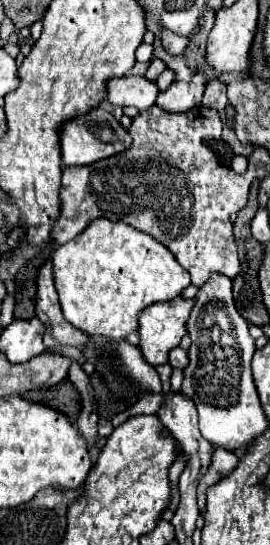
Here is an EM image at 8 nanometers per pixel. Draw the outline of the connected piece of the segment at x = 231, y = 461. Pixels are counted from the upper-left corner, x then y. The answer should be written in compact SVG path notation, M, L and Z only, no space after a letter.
M215 447L211 465L203 473L203 477L199 479L199 485L197 485L197 505L199 505L201 515L205 515L205 491L207 491L207 487L211 487L215 481L219 481L221 477L225 477L225 473L233 471L233 467L237 465L237 461L239 459L231 451L223 449L223 447Z

